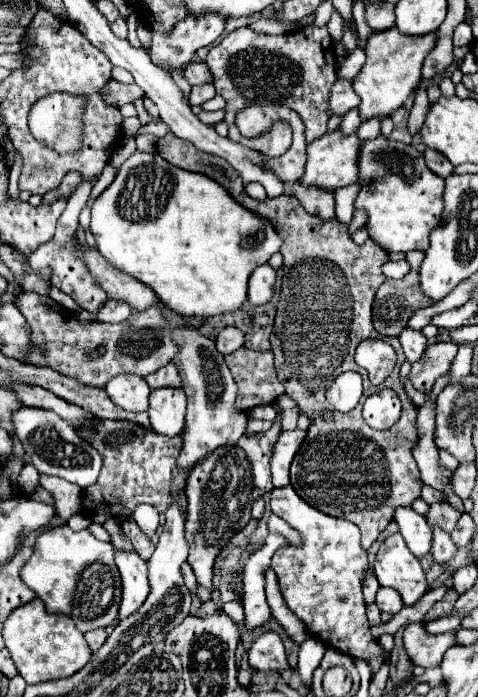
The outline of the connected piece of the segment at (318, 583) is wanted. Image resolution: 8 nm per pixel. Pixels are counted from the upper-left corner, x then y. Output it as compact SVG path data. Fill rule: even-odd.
M290 484L285 487L278 487L270 493L270 507L272 507L274 515L282 517L290 527L294 527L302 535L300 545L288 545L288 547L278 549L276 555L274 555L274 563L272 563L272 569L278 575L282 597L286 599L288 607L306 625L306 629L310 633L314 633L316 637L322 639L322 643L326 647L338 649L338 651L348 653L352 657L366 659L372 667L372 673L376 673L380 669L380 665L384 663L384 659L380 659L382 651L380 651L378 643L372 639L370 623L366 619L366 603L364 603L364 597L362 597L362 581L364 581L364 575L368 571L368 553L366 553L366 549L362 549L360 529L346 519L330 517L326 513L316 511L294 491Z

